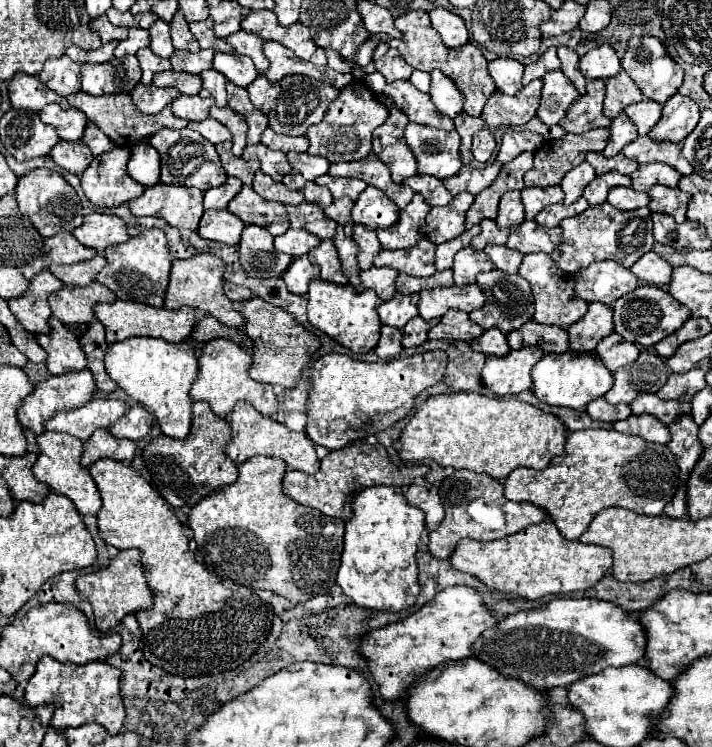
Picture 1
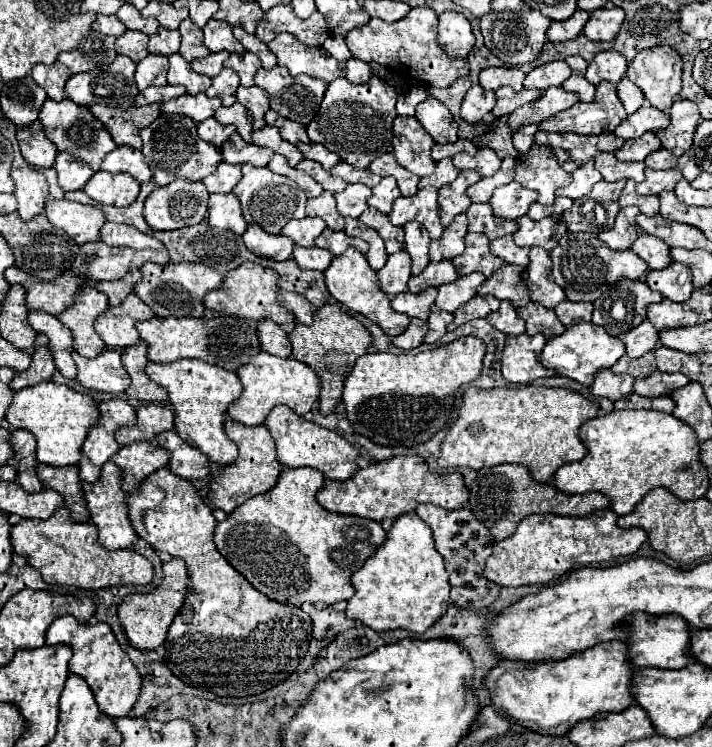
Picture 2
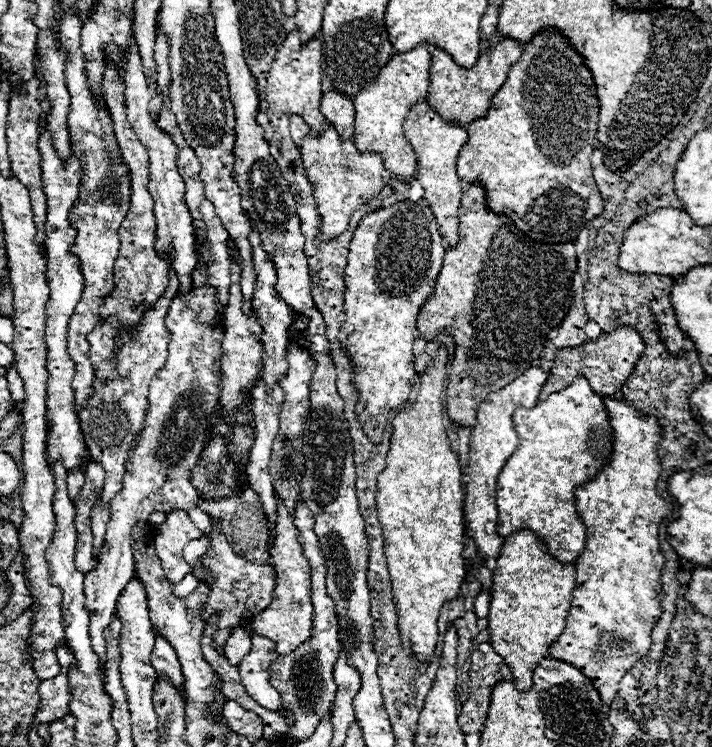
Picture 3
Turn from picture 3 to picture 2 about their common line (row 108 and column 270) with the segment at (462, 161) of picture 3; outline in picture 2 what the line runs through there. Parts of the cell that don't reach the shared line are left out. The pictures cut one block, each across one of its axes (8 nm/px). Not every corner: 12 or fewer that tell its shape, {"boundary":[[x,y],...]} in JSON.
{"boundary":[[314,468],[216,524],[218,552],[270,600],[350,600],[386,540],[324,510]]}

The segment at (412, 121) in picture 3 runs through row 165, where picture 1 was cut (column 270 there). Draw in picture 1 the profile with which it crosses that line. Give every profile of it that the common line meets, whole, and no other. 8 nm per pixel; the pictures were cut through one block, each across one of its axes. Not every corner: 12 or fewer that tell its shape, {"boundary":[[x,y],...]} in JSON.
{"boundary":[[246,400],[228,422],[226,452],[238,466],[252,456],[282,458],[318,472],[314,442]]}

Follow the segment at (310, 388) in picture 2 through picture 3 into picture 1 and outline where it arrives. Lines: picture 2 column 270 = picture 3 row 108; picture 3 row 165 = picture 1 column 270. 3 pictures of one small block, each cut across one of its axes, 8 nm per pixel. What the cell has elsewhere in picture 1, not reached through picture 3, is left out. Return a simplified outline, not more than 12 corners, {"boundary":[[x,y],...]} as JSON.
{"boundary":[[226,338],[210,340],[192,400],[228,418],[238,400],[278,412],[270,384],[250,378],[254,358]]}

